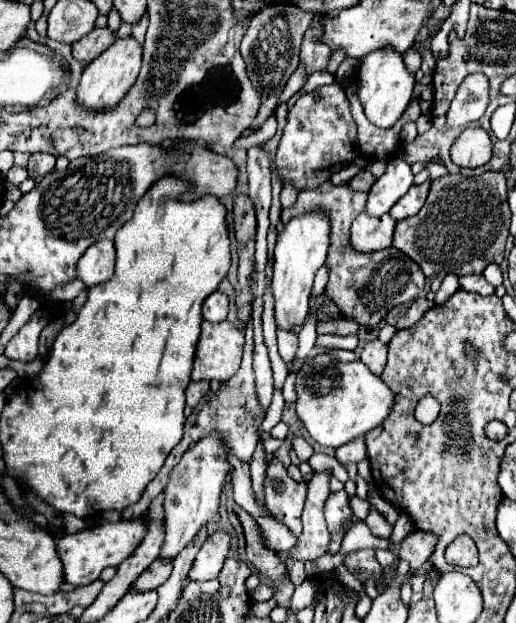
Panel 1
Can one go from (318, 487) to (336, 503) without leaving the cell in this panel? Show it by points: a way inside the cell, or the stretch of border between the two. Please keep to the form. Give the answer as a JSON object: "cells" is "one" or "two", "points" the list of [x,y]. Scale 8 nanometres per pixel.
{"cells":"two","points":[[326,553],[328,543],[330,543],[330,531],[328,531],[328,524],[324,517],[324,505],[331,492]]}

